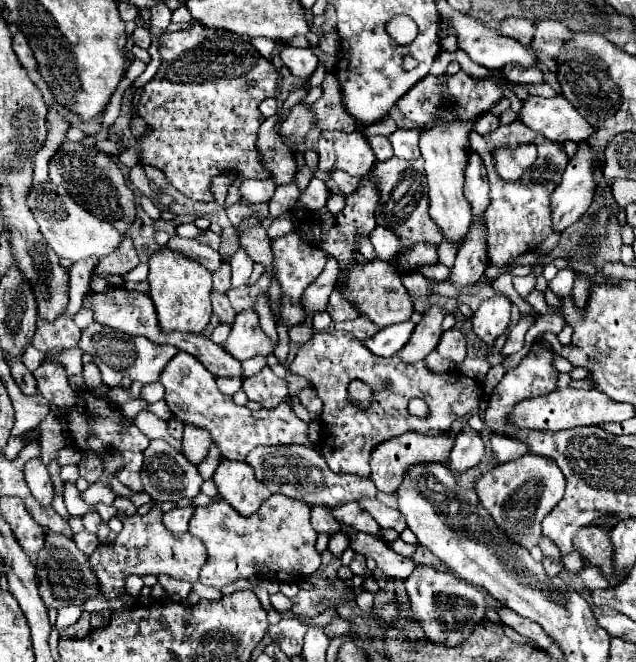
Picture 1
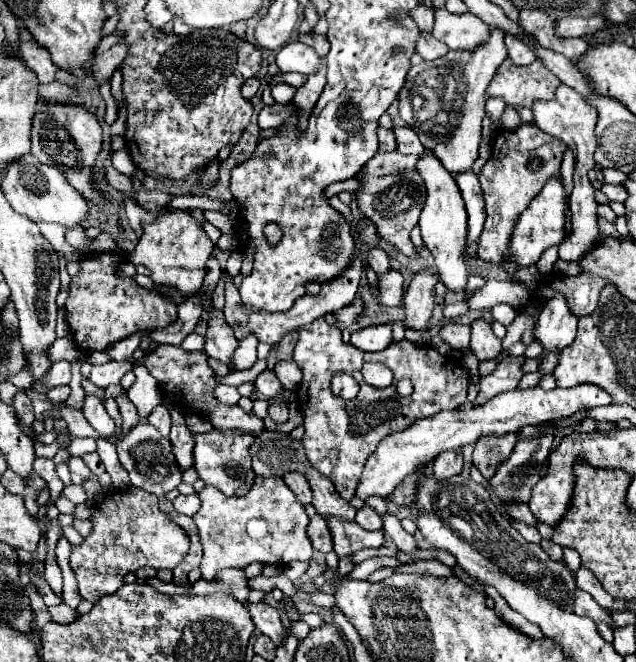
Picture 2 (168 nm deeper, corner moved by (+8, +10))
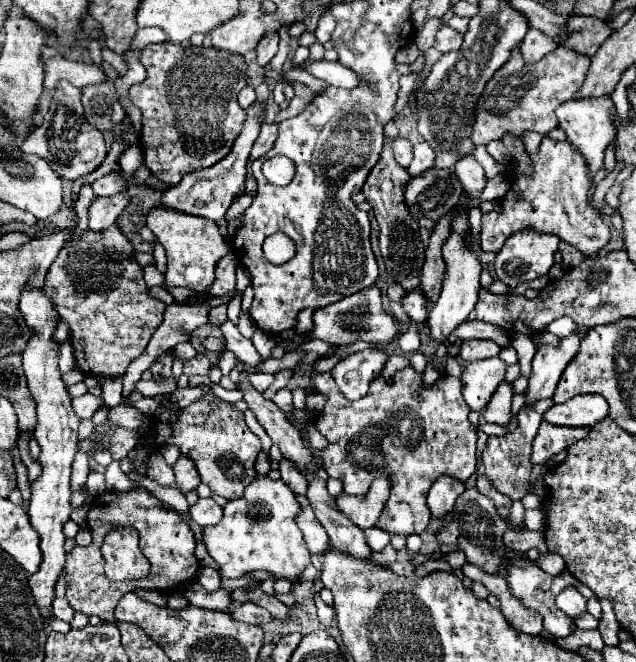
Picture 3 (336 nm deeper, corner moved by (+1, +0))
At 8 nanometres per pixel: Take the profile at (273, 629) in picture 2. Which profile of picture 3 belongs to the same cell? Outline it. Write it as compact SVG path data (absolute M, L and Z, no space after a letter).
M243 604L241 608L233 610L231 616L235 620L243 620L243 622L251 622L251 624L267 624L273 620L273 616L265 608L259 608L255 604Z

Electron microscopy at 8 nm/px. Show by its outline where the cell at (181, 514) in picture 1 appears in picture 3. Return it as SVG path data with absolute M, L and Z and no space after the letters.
M199 498L197 504L189 508L189 516L199 526L213 526L221 520L223 508L213 498Z

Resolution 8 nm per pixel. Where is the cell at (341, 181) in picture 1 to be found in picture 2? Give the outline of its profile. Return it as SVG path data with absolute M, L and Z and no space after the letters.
M378 152L358 174L358 178L364 178L364 184L356 192L360 210L376 224L380 236L408 258L418 256L410 242L410 230L418 224L424 208L424 180L416 174L416 160L416 156L404 156L400 152Z

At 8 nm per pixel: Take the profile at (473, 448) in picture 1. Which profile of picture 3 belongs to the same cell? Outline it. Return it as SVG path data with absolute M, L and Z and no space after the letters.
M443 474L439 480L435 480L435 484L431 486L429 496L427 496L427 506L431 510L431 516L439 518L439 516L449 514L453 510L457 496L463 490L465 490L465 484L447 474Z

